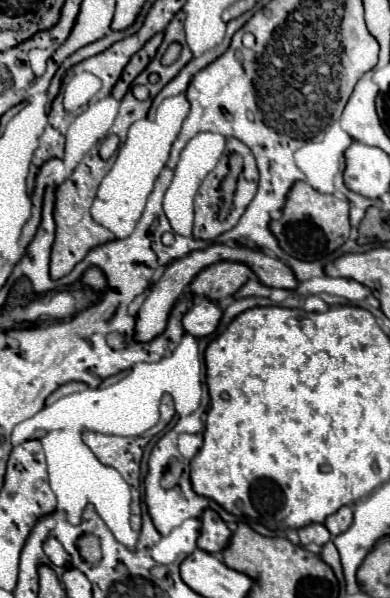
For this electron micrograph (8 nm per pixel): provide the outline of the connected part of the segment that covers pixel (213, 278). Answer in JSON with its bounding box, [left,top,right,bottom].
[190,261,250,301]

